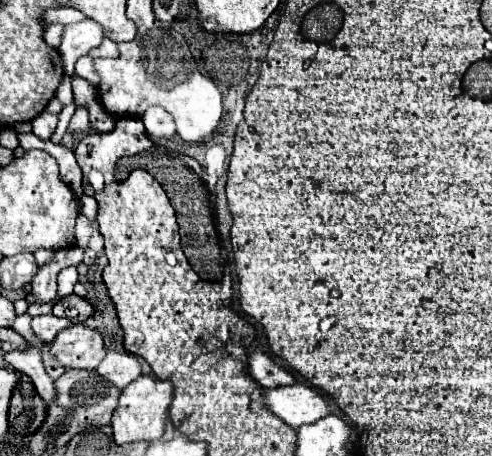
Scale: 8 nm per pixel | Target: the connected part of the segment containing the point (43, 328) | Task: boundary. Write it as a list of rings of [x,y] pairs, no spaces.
[[[45,314],[45,316],[35,316],[31,322],[31,328],[35,332],[37,338],[41,338],[43,342],[51,342],[59,330],[69,328],[73,322],[69,322],[69,318],[57,318],[53,314]]]

